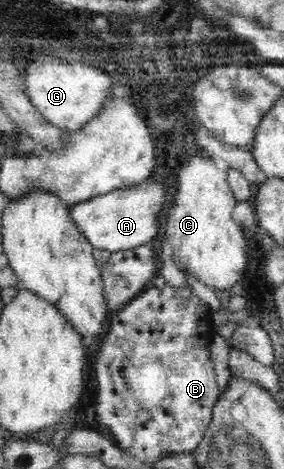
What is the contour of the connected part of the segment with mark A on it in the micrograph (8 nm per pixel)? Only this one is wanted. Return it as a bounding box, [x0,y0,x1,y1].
[69,179,166,253]

